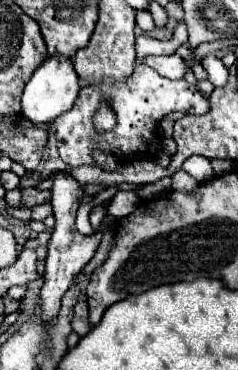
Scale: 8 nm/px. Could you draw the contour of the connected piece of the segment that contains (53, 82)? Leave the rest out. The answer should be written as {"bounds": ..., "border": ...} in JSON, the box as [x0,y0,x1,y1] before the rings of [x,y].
{"bounds":[21,58,81,126],"border":[[[47,58],[29,78],[21,96],[21,114],[35,126],[51,124],[57,116],[71,110],[81,86],[69,58]]]}

